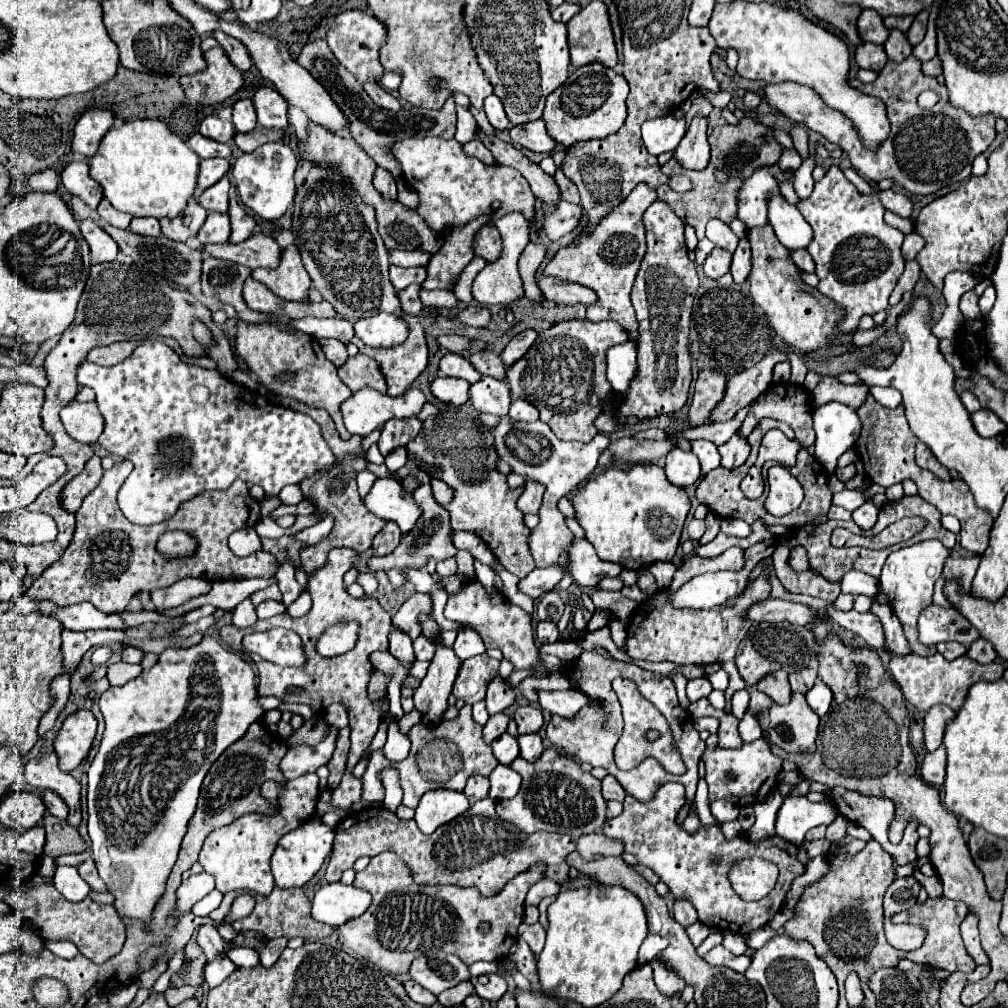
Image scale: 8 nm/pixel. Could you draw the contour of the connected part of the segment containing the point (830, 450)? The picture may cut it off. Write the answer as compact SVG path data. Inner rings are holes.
M827 402L823 406L817 406L813 410L813 428L817 434L815 440L815 458L825 466L825 470L831 474L837 466L837 458L849 450L853 446L853 442L857 440L859 432L861 432L861 422L855 414L853 408L841 404L841 402Z

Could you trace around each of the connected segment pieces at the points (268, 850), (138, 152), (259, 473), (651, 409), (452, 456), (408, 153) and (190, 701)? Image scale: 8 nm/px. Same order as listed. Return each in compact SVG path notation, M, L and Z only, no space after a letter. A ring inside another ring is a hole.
M303 774L295 780L290 780L285 786L268 780L260 788L261 795L275 806L275 814L243 814L229 826L213 830L199 852L199 864L207 874L215 878L217 890L251 890L257 894L271 894L273 890L273 874L269 868L271 854L279 842L279 838L291 830L295 830L315 814L317 796L319 796L319 778L317 774Z
M93 108L77 120L71 148L87 158L93 156L89 160L91 176L101 184L113 208L131 216L177 218L183 214L197 188L197 154L159 120L133 120L125 122L121 128L113 128L113 114Z
M145 340L135 352L111 368L95 366L85 360L79 364L77 382L95 390L99 412L105 418L105 428L99 436L99 444L117 458L133 462L133 472L119 490L119 508L133 524L159 524L179 510L183 502L207 492L227 490L231 482L243 480L249 486L261 486L269 496L277 496L283 486L299 484L303 478L317 474L319 470L331 470L339 466L337 456L325 442L319 424L297 410L275 406L257 392L247 390L235 380L223 376L217 370L205 370L181 360L181 356L167 344Z
M657 200L643 212L643 224L647 230L647 254L631 292L631 302L639 320L639 370L625 394L625 402L617 416L619 422L625 422L625 416L629 414L639 418L669 416L685 406L691 386L689 324L699 278L695 264L687 258L683 222L665 202Z
M443 412L441 416L427 418L423 422L423 432L407 444L409 458L421 458L427 464L437 464L443 470L437 474L439 480L455 488L455 496L449 506L451 528L467 530L477 534L497 560L515 576L523 578L535 568L527 546L527 534L531 530L523 522L523 512L517 510L517 500L523 488L509 488L505 474L495 470L497 454L493 450L493 436L489 428L483 428L475 416L465 412Z
M405 138L393 146L395 158L403 166L403 176L407 184L419 194L419 210L417 214L437 232L445 232L445 228L461 228L475 220L477 216L489 216L487 224L495 224L495 220L503 218L503 214L511 212L521 212L527 222L531 222L531 232L539 236L537 230L533 230L533 220L535 220L535 196L531 194L531 188L527 186L527 180L517 172L507 166L499 164L483 164L477 158L471 158L463 152L461 144L457 140L443 140L443 138ZM493 202L501 202L499 210L493 210Z
M205 636L197 646L191 646L185 650L171 650L171 648L165 650L163 654L159 654L159 662L151 670L143 670L141 676L127 682L125 686L109 688L107 692L103 692L101 700L99 700L99 708L105 718L105 734L101 738L101 744L99 744L99 750L93 758L93 762L91 762L91 768L87 772L89 774L89 790L87 790L89 826L87 828L89 828L89 838L91 838L91 854L97 864L101 880L107 884L107 890L115 896L115 908L117 908L119 916L129 916L129 918L139 918L143 922L149 922L151 910L153 910L157 898L163 894L165 880L177 860L181 840L187 832L187 822L195 814L197 798L199 798L199 790L201 790L201 782L203 782L205 774L209 772L211 764L221 756L221 752L227 746L231 746L235 740L239 740L247 732L249 724L255 722L263 714L263 708L257 702L253 668L237 652L227 650L219 640L213 640L211 636Z

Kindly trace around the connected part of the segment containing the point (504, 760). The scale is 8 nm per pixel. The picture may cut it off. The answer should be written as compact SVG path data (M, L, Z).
M503 734L499 736L499 740L495 740L493 744L493 754L495 758L501 762L501 764L511 764L517 756L519 756L519 744L517 744L517 738L511 736L511 734Z

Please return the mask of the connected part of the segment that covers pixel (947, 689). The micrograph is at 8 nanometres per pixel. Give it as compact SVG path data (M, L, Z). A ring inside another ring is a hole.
M889 654L889 668L893 672L893 678L901 686L907 702L911 702L915 708L923 712L927 712L935 704L945 704L957 712L961 710L963 700L967 698L967 692L975 682L983 682L983 680L995 682L995 680L1001 680L1005 672L1005 666L1001 662L979 664L967 656L947 662L941 654L933 654L929 658L921 658L915 654L905 654L905 656Z

